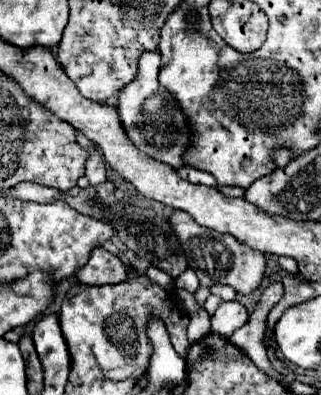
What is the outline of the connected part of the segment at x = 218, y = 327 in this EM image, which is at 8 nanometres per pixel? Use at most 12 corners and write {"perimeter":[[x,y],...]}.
{"perimeter":[[239,300],[221,302],[211,330],[229,338],[249,320]]}

